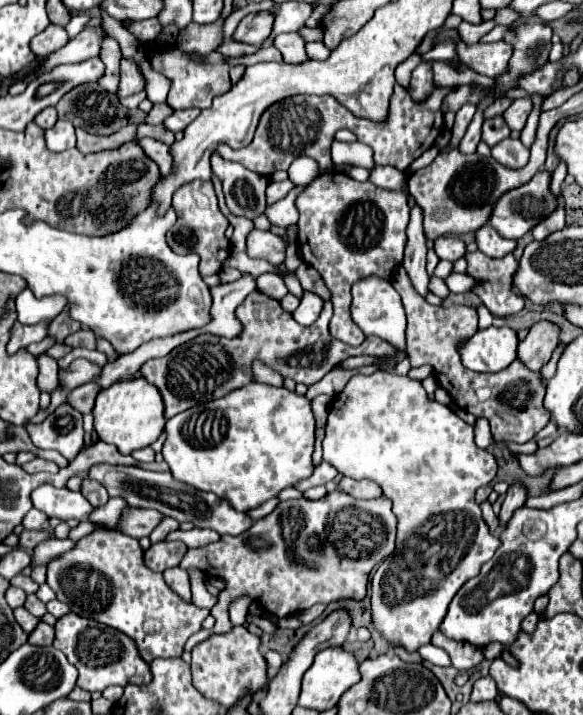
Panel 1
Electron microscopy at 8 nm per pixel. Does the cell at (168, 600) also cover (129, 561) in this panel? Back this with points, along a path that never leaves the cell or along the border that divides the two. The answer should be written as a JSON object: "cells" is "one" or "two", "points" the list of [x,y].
{"cells":"one","points":[[151,579]]}

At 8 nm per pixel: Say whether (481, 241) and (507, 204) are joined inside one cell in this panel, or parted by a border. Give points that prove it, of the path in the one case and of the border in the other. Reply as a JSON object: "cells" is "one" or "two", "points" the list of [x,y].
{"cells":"two","points":[[488,224],[489,226],[493,227],[493,230],[497,231],[498,235],[501,235],[506,239],[516,240]]}

